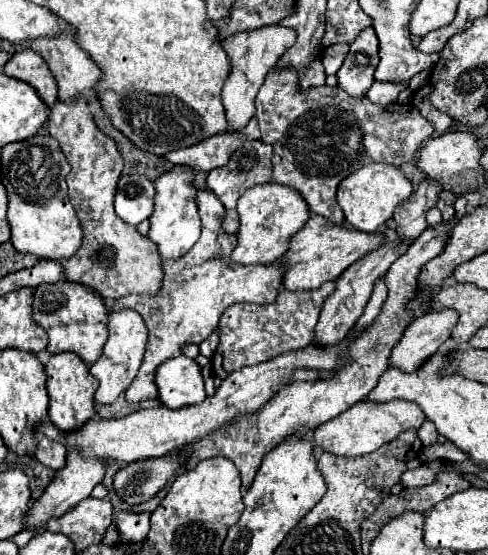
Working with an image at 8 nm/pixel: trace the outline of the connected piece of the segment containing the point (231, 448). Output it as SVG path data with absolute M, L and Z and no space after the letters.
M455 220L449 224L439 224L435 228L427 228L411 246L409 250L391 264L391 268L385 274L385 282L389 288L389 296L381 308L381 314L375 318L375 322L357 336L349 346L347 354L351 356L351 364L343 364L343 368L335 368L335 374L325 380L313 380L313 382L291 382L287 388L281 388L275 392L275 396L259 408L259 412L253 412L251 416L243 416L239 424L231 424L231 428L223 428L223 432L215 432L215 436L207 436L207 440L197 440L195 444L189 444L189 458L185 462L187 470L195 468L201 460L213 458L213 456L225 456L235 462L237 470L241 472L243 488L247 490L257 474L257 468L261 466L261 460L267 452L271 452L279 442L291 438L291 436L305 436L307 430L315 430L319 424L339 416L339 412L345 412L351 408L351 404L363 400L375 386L379 376L387 370L387 358L397 344L397 340L403 336L405 326L411 324L413 314L407 308L407 304L417 294L417 276L431 258L439 256L443 250L443 244L455 226Z

